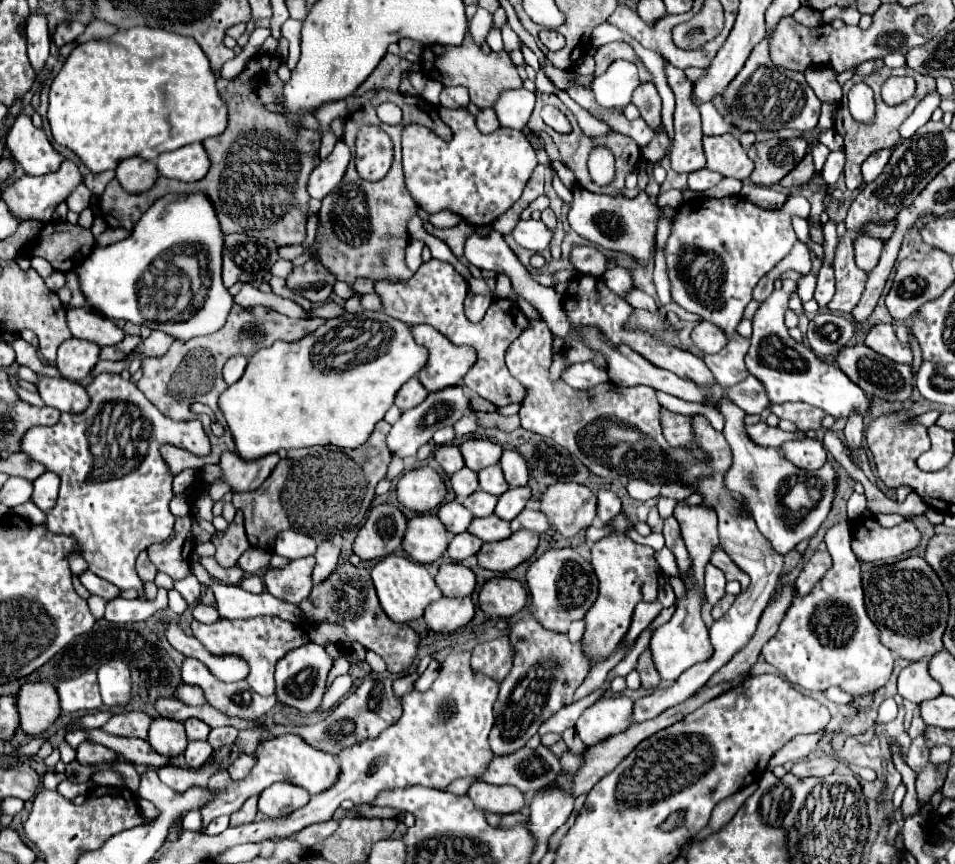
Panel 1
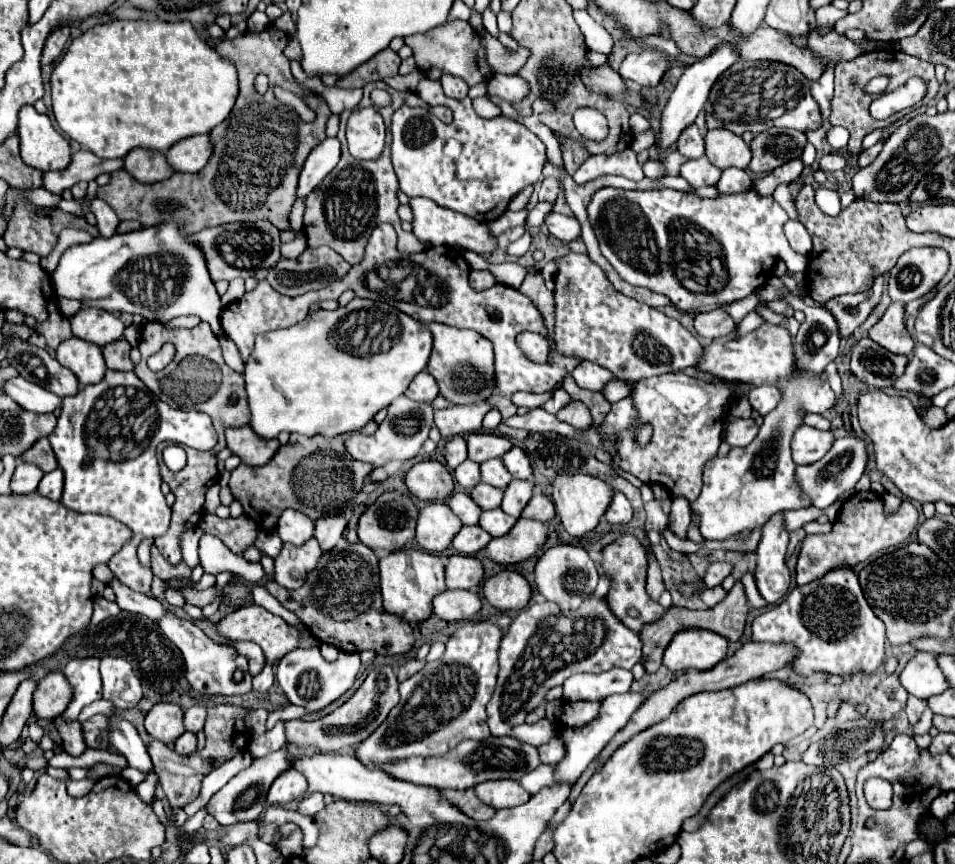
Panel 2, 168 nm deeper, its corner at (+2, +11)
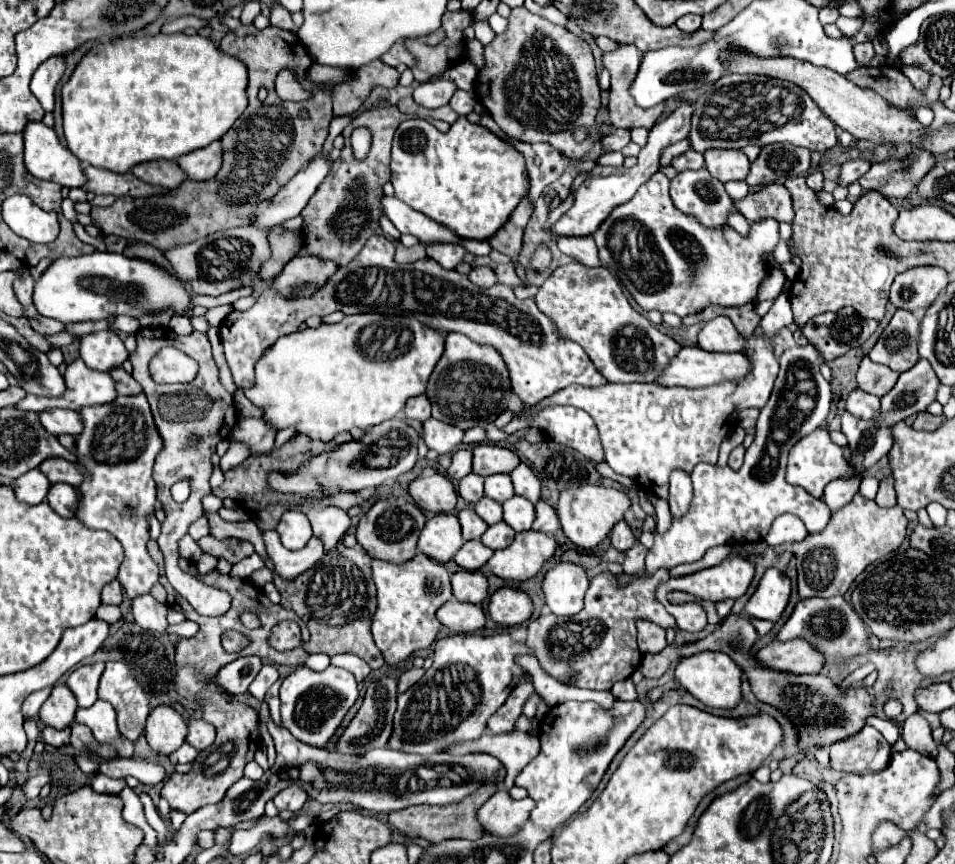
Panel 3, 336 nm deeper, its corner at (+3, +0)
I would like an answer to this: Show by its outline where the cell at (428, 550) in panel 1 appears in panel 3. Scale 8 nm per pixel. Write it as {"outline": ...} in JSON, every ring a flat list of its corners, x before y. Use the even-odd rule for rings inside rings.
{"outline":[[439,513,425,523,425,529,419,535,417,549,439,563,447,563,463,547,463,543,465,539,461,535,457,515]]}

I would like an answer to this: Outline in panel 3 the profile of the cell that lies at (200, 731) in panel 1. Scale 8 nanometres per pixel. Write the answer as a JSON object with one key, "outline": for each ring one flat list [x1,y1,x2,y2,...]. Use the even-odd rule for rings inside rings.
{"outline":[[203,719,189,721,189,735,187,735,189,745,193,745,197,751,203,751,213,741,215,741,215,729,207,721,203,721]]}

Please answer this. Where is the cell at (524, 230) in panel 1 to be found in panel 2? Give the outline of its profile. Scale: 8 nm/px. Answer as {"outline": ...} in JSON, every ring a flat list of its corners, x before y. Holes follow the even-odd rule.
{"outline":[[548,212,546,218,544,218,544,228,552,236,556,236,560,240,566,240,566,242,570,242,570,240,574,240,574,238,580,236,580,224,578,224,578,220,574,216,568,218,564,214]]}

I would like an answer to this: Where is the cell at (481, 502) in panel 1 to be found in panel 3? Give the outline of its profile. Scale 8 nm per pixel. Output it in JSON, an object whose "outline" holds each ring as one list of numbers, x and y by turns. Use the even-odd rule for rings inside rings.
{"outline":[[483,497,477,505,475,505,475,513,479,513,479,517,489,523,489,525,495,525,503,519,503,511,501,511,501,505,489,497]]}

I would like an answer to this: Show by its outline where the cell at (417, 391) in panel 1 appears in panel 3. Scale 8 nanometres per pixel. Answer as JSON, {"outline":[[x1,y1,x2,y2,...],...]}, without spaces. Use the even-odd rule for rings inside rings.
{"outline":[[417,395,411,397,403,409,405,417,409,419,417,419,417,421,427,421,431,417,431,403,425,395]]}

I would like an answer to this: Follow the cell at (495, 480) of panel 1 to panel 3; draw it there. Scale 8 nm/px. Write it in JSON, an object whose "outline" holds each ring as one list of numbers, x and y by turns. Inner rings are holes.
{"outline":[[491,475,485,479,485,495,497,503,505,503,515,495,509,475]]}

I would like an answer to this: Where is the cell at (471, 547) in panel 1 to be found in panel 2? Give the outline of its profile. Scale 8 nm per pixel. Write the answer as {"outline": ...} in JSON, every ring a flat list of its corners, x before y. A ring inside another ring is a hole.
{"outline":[[462,526,460,532,452,540,452,546,454,546,454,550,458,550,462,554,476,554,490,540,492,540,492,536,486,530,482,530,480,526]]}

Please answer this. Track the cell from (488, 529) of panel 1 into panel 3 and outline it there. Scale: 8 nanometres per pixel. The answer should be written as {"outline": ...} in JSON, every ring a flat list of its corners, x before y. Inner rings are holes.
{"outline":[[501,521,497,525,491,525,485,531,485,535,481,537,481,541,487,547,491,547,493,551,497,551,497,549,505,549,509,543,513,543,513,537,515,537,515,531,505,521]]}

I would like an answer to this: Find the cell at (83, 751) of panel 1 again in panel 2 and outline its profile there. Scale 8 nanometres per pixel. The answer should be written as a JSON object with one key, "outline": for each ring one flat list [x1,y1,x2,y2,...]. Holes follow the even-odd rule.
{"outline":[[58,716,54,720,60,736,62,736,62,742,64,742,64,748,68,754,72,756,82,756,84,750,88,748,86,746,86,740,84,740,84,732,80,728,80,722,74,720,74,722,64,722,62,716]]}

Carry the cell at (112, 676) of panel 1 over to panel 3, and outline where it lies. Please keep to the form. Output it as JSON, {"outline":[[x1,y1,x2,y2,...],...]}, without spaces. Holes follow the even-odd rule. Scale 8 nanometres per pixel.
{"outline":[[125,661,107,663,99,683,99,699,113,705,121,737,135,743,145,731,151,705,143,687,135,681]]}

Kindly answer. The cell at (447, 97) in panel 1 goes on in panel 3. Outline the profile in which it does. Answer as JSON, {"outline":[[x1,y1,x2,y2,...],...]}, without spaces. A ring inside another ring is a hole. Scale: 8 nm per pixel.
{"outline":[[457,89,449,105,451,105,451,109,453,109,455,113,459,113,459,115,469,115,469,113,473,111,475,103,477,103,477,101,475,101,473,93,467,93,467,91]]}

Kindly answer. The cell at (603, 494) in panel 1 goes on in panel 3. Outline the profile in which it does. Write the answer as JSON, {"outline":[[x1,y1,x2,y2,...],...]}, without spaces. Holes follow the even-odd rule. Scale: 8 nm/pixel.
{"outline":[[619,521,613,531,611,531,611,545,617,549,617,551,629,551,633,545,635,545,635,537,629,529,629,525,625,521]]}

